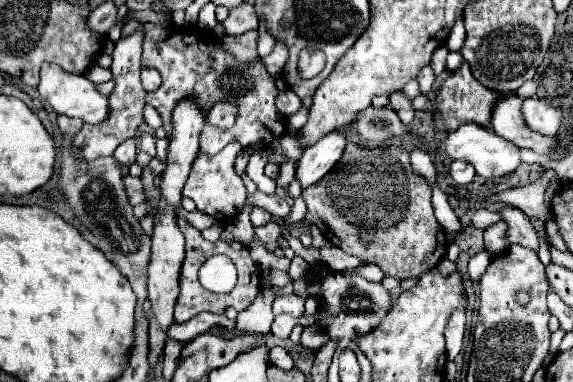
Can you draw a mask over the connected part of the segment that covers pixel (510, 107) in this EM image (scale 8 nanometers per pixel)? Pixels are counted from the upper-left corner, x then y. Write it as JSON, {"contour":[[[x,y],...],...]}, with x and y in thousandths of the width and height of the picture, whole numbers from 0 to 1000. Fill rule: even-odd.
{"contour":[[[888,251],[874,257],[867,277],[860,283],[860,340],[881,366],[892,366],[895,377],[909,387],[923,387],[937,403],[965,403],[972,398],[972,356],[948,356],[941,346],[927,346],[927,335],[916,330],[913,293],[909,293],[909,257]]]}

